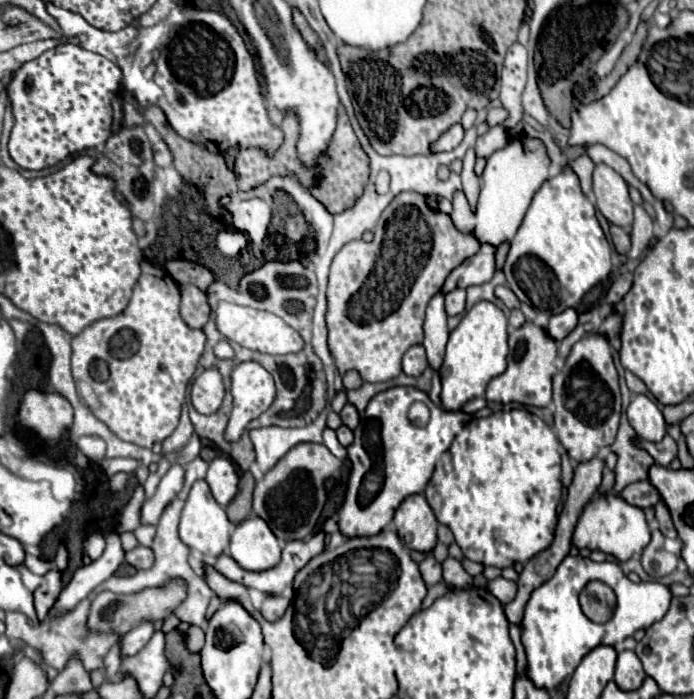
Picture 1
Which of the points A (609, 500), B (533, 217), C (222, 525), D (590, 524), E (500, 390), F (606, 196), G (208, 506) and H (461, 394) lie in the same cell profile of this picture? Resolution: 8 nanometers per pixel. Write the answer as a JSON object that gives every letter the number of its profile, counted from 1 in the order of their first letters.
{"A":1,"B":2,"C":3,"D":1,"E":4,"F":5,"G":3,"H":6}

